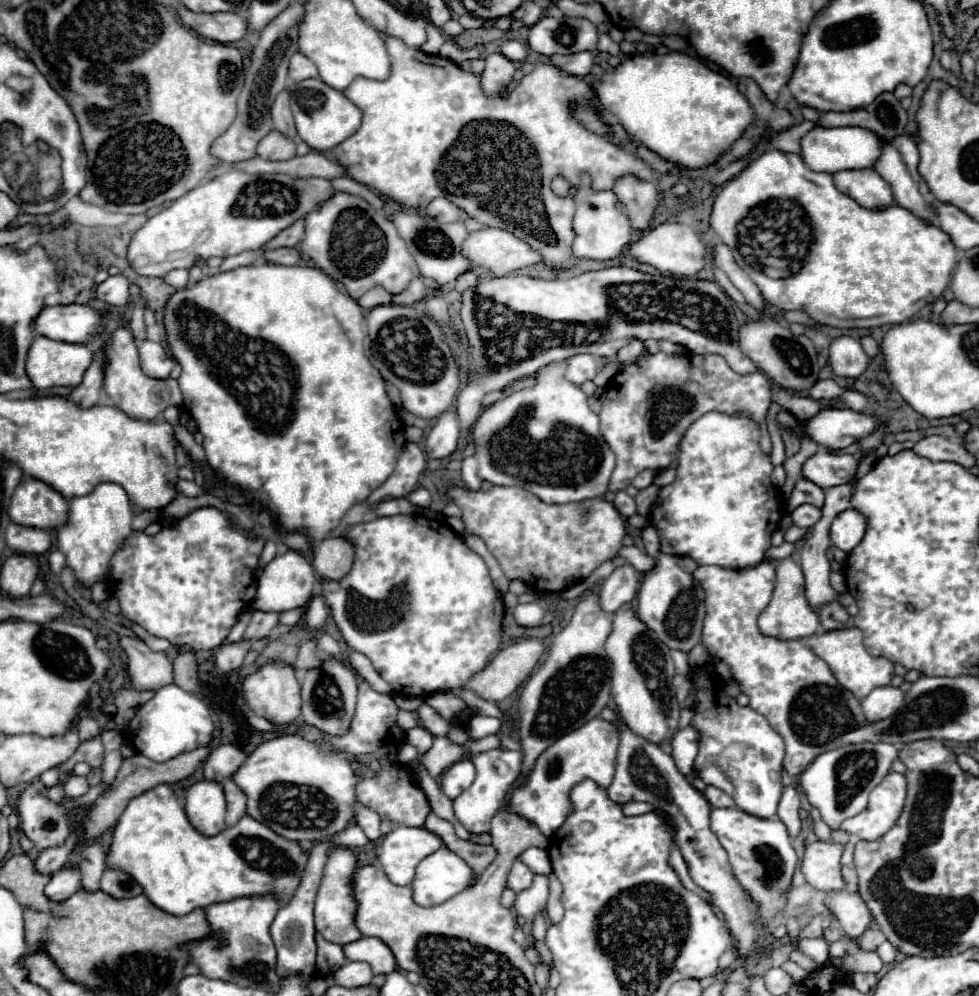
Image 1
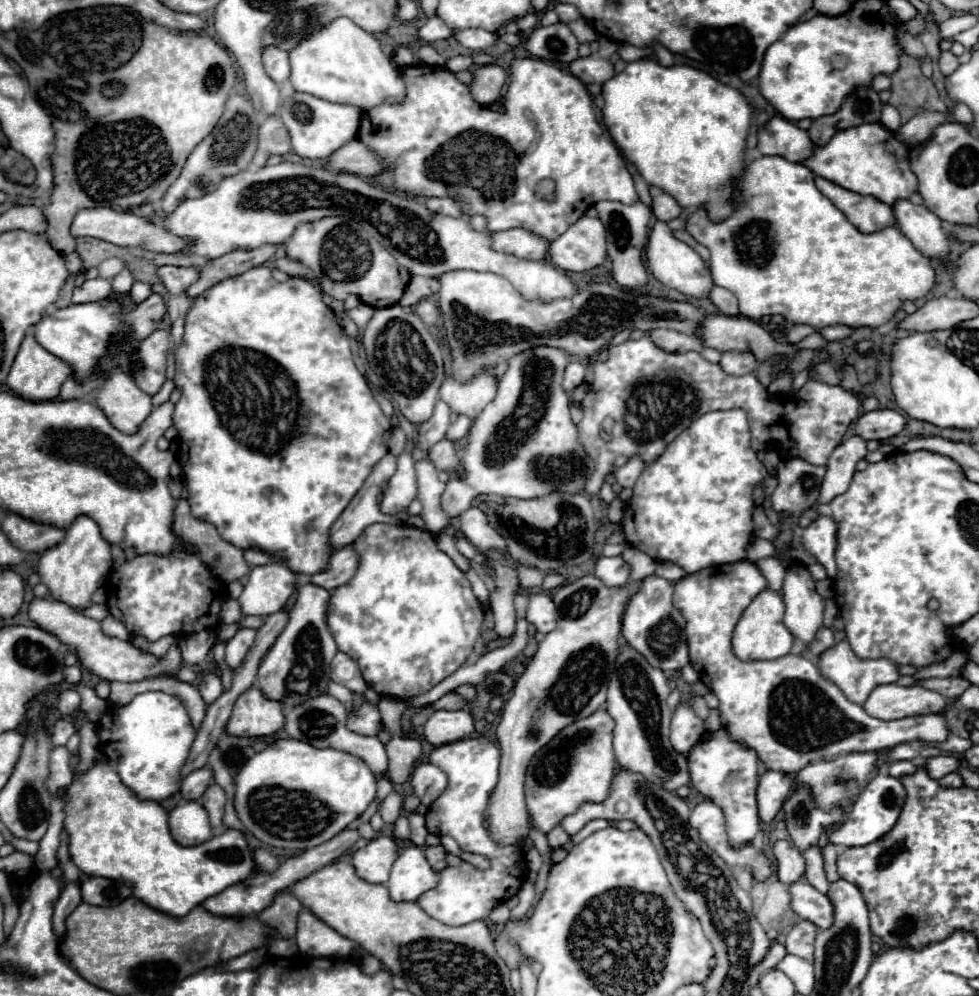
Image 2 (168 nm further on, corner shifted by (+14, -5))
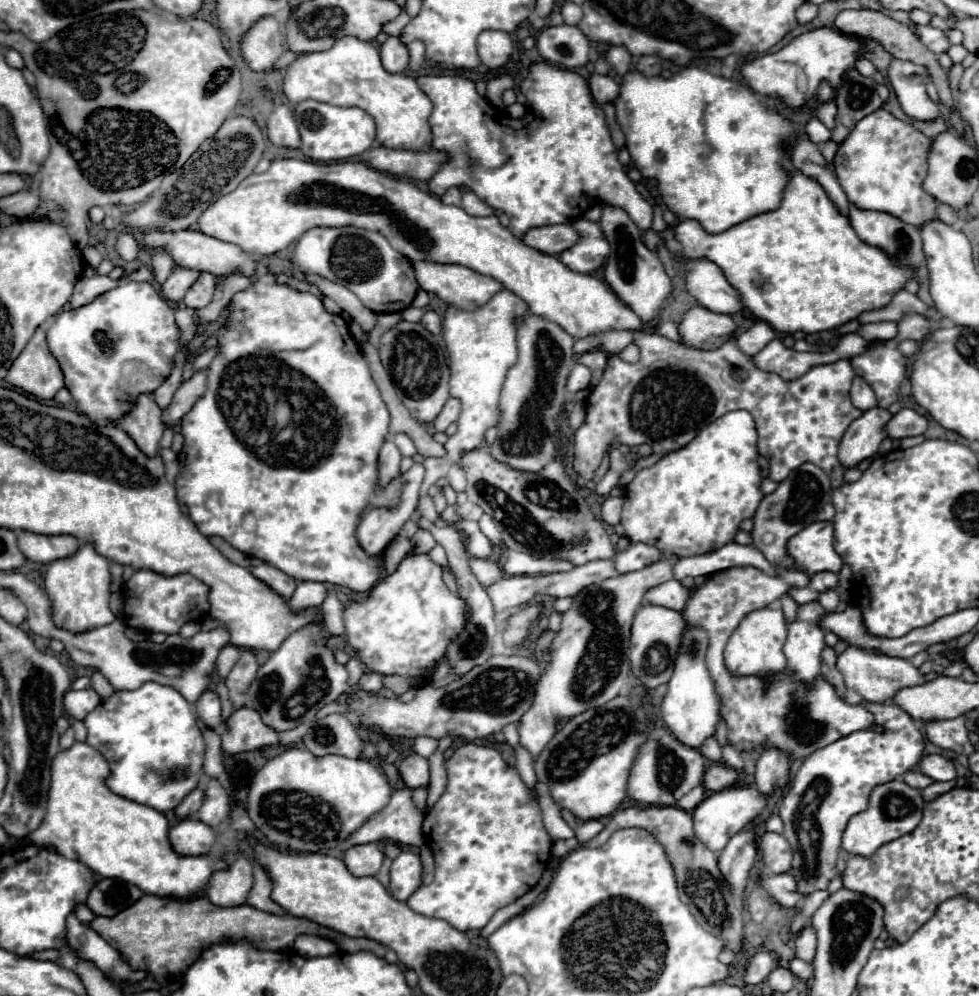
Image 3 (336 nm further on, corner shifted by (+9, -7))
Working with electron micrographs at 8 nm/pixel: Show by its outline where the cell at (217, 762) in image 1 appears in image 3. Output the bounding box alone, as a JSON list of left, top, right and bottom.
[176,788,204,818]

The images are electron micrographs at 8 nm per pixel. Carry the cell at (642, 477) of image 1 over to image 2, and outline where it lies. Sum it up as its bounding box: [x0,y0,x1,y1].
[615,456,645,488]

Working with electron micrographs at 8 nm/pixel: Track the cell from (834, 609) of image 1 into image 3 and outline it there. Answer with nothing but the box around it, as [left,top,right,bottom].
[820,646,846,698]

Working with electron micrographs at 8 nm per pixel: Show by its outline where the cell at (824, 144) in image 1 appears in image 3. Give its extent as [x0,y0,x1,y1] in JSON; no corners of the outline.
[836,108,936,226]

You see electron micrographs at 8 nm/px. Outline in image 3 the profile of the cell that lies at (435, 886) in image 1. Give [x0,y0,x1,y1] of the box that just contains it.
[390,850,422,902]

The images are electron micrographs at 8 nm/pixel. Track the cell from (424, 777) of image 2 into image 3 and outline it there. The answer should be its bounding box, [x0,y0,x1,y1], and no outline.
[400,754,430,788]

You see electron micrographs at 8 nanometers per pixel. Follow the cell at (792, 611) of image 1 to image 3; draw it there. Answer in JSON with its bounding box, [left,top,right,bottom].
[724,608,786,676]

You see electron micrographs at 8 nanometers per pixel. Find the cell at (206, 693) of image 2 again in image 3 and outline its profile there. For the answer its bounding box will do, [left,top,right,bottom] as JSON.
[194,690,220,728]

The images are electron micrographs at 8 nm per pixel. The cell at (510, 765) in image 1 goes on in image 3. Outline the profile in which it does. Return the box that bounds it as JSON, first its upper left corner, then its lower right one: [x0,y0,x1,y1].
[406,742,552,930]

